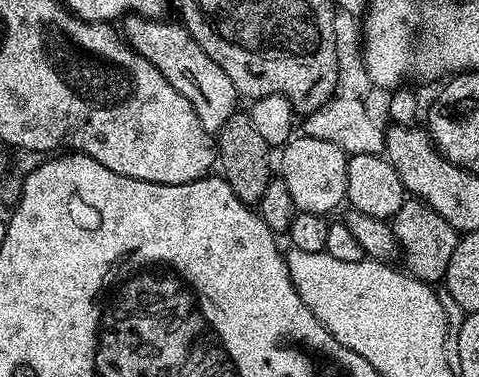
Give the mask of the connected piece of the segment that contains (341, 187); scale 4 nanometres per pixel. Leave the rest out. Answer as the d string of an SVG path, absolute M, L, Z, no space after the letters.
M292 137L282 147L283 170L281 177L293 195L293 204L298 212L330 215L339 205L344 205L347 197L347 160L349 155L327 140Z

